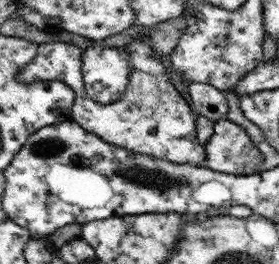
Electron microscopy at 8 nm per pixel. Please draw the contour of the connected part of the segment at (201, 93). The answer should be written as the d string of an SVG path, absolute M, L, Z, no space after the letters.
M193 82L188 88L193 108L210 121L226 119L229 112L229 101L221 89L210 84Z

